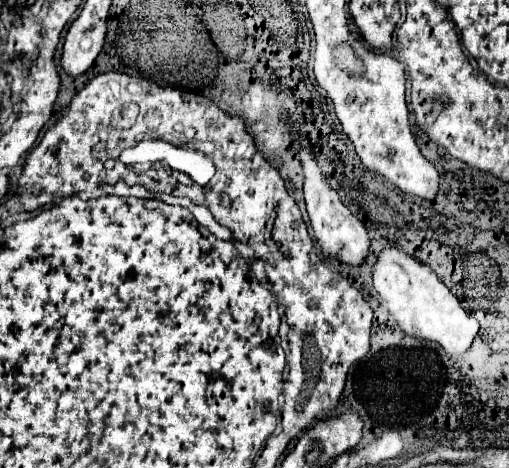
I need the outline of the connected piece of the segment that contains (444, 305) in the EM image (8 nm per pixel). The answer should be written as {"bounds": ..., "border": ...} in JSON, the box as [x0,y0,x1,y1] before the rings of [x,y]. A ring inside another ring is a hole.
{"bounds":[372,248,478,356],"border":[[[386,248],[378,254],[378,262],[374,266],[374,272],[372,272],[372,278],[374,278],[374,290],[378,292],[378,296],[386,302],[386,308],[390,312],[390,316],[398,322],[400,330],[414,338],[414,340],[428,340],[428,342],[436,342],[444,348],[446,356],[458,356],[458,354],[464,354],[470,346],[472,346],[472,340],[476,338],[478,334],[478,322],[472,314],[468,314],[462,306],[460,306],[460,300],[438,280],[438,276],[422,262],[418,262],[414,256],[406,254],[404,250],[398,250],[398,248]]]}

